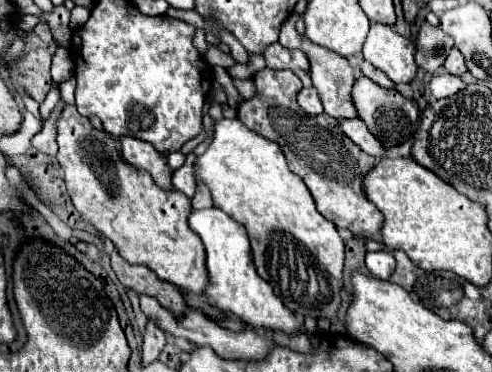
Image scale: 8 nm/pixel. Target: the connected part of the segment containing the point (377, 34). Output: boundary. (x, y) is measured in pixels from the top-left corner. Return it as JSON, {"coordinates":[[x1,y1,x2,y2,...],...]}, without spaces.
{"coordinates":[[372,24,362,54,370,64,380,68,394,84,410,84,416,76,416,48,408,38,394,32,392,26]]}

